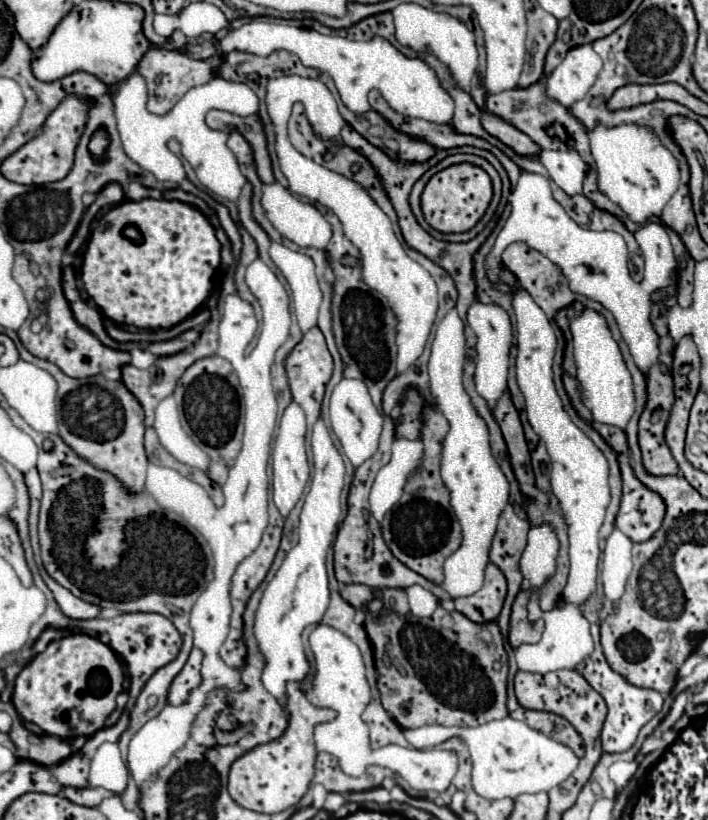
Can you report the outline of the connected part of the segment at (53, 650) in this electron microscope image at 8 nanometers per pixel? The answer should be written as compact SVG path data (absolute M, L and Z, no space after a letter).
M69 634L69 636L61 638L61 640L53 640L53 642L45 648L45 652L37 654L29 664L23 666L23 670L19 672L19 676L17 676L17 680L15 680L13 706L15 706L15 710L19 712L19 716L21 716L25 722L37 724L41 730L45 730L45 732L51 734L51 736L59 736L61 740L73 740L73 738L77 738L77 736L87 736L87 738L89 738L89 736L93 736L97 730L103 728L103 724L105 724L105 720L109 718L109 714L117 708L115 698L117 698L117 694L123 690L121 684L123 684L123 666L121 666L121 660L119 660L119 656L117 656L107 644L103 644L103 642L99 642L97 638L87 636L87 634Z

